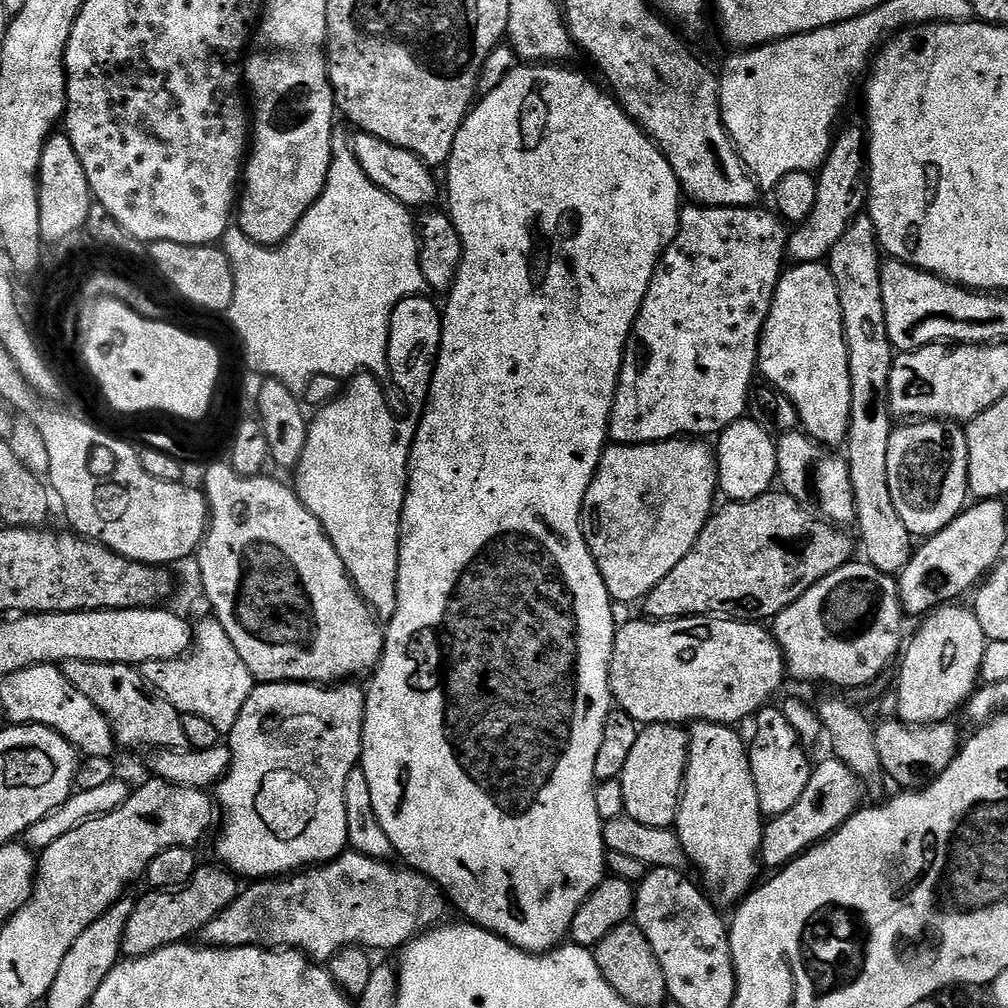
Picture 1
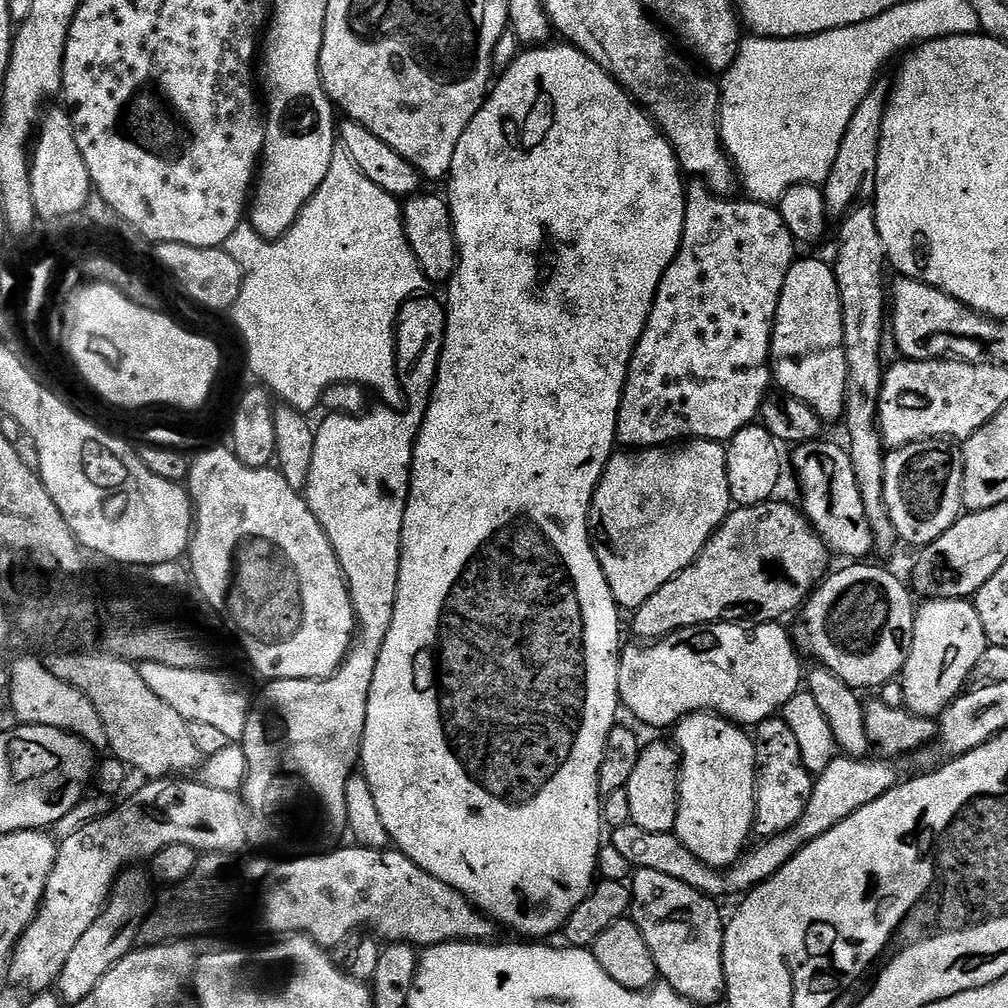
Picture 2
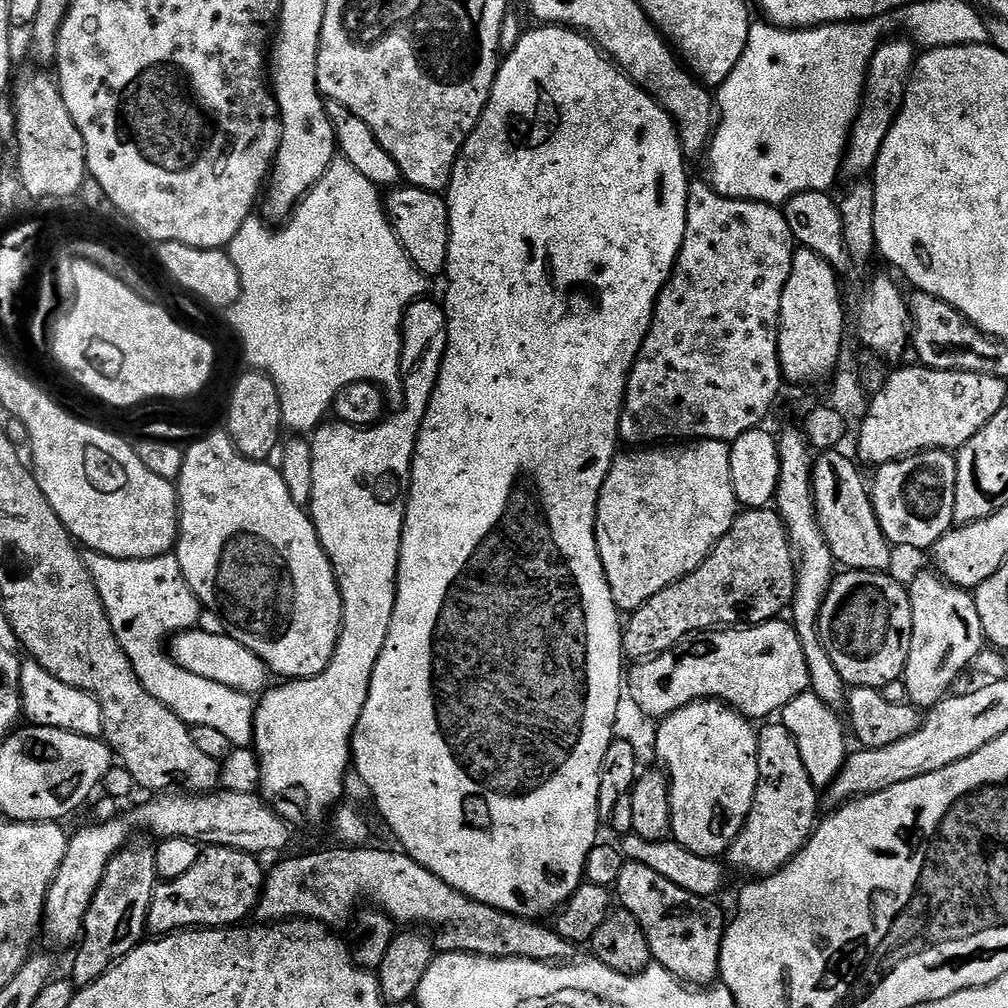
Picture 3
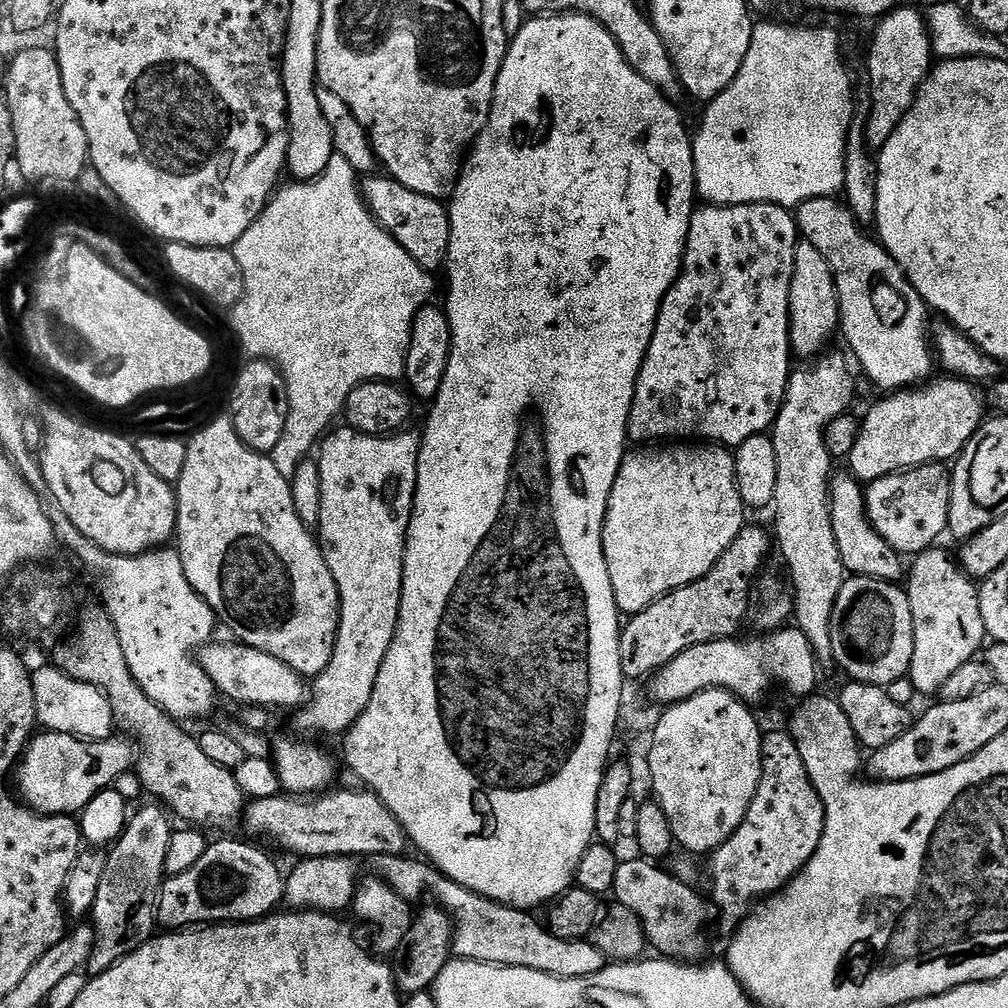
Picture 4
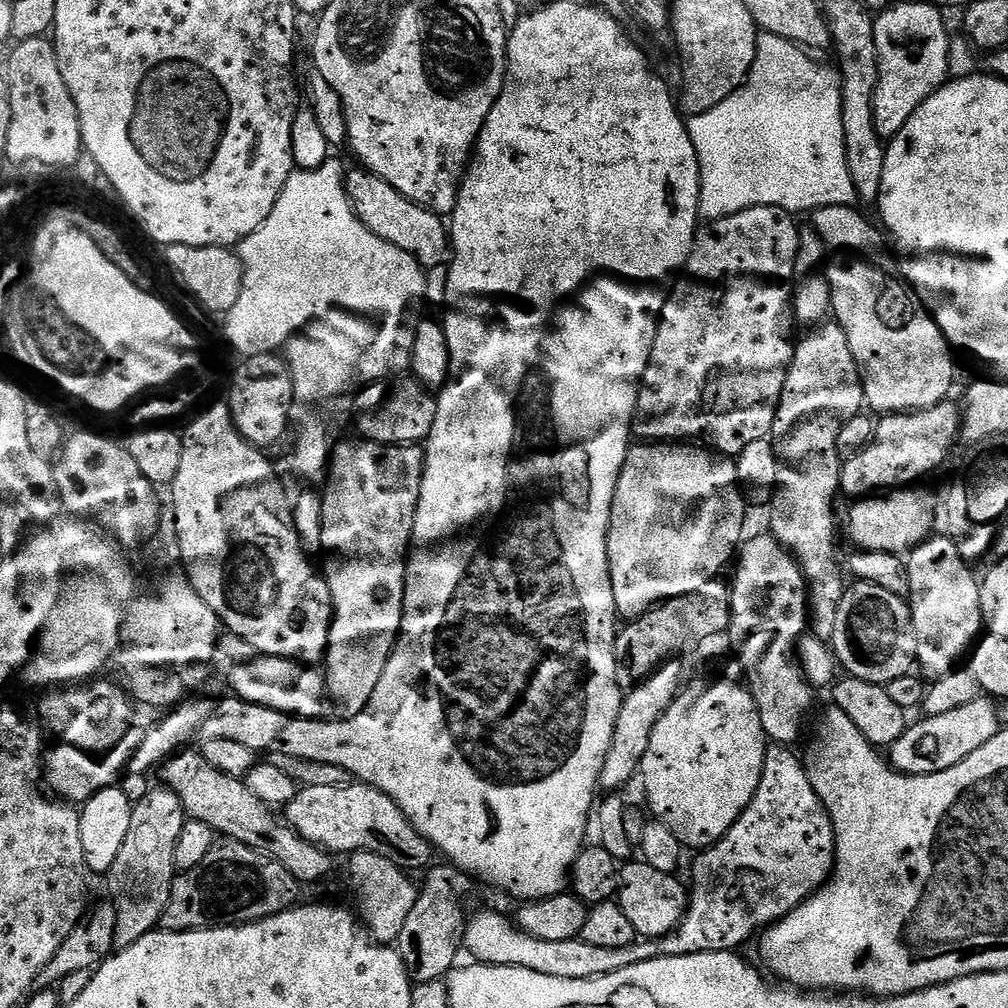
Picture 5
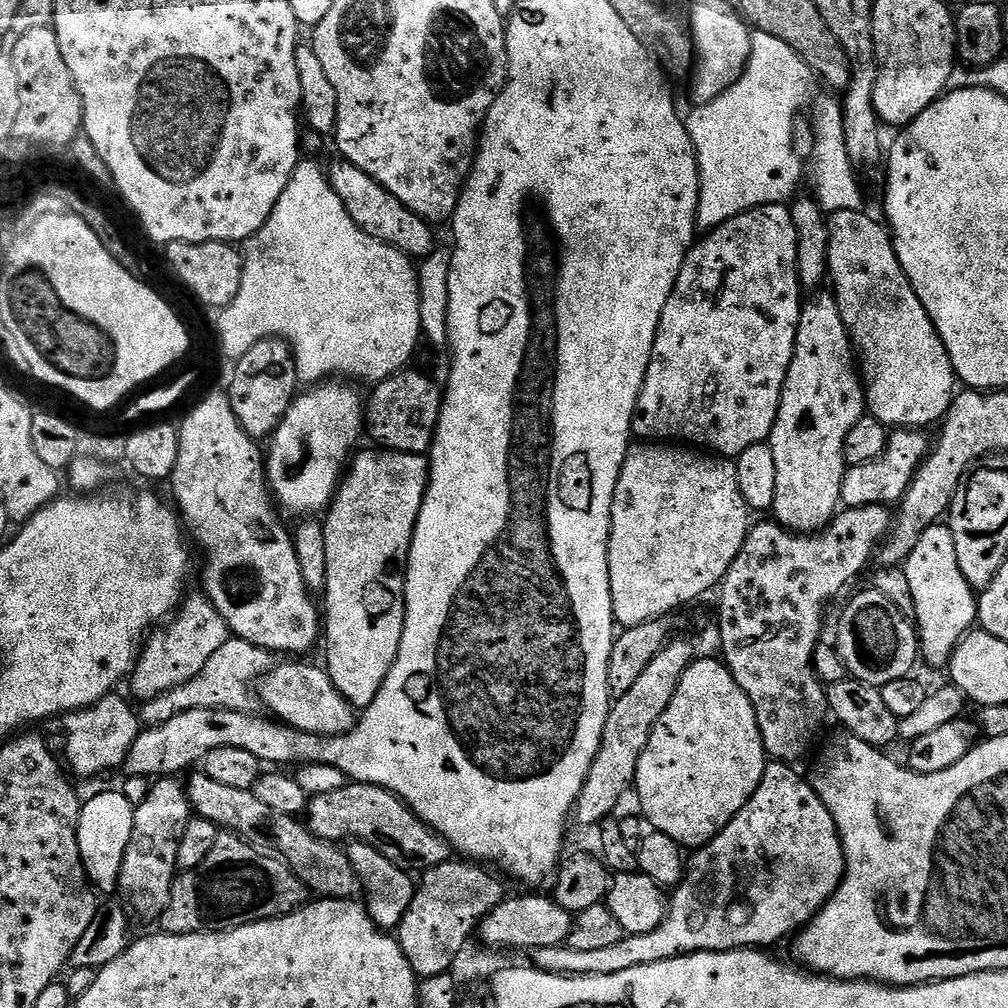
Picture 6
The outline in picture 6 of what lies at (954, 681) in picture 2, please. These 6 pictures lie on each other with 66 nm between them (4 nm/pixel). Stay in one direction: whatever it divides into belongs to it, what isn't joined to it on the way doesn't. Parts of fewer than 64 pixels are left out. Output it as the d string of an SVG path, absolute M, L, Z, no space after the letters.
M947 523L932 524L918 538L918 546L902 565L906 582L914 594L915 629L918 633L918 652L928 664L940 668L951 661L961 640L973 631L978 620L978 596L970 586L962 566L958 566L958 549L954 546L954 534Z

